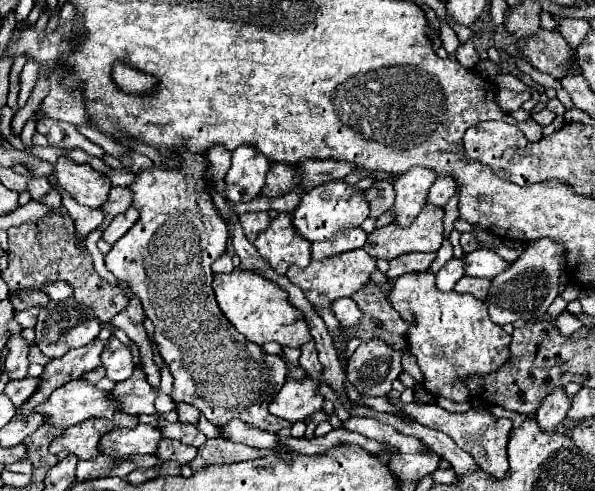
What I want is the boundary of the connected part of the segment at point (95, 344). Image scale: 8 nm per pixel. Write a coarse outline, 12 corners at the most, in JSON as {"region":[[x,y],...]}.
{"region":[[106,341],[52,359],[36,393],[16,409],[30,415],[52,391],[100,367]]}

